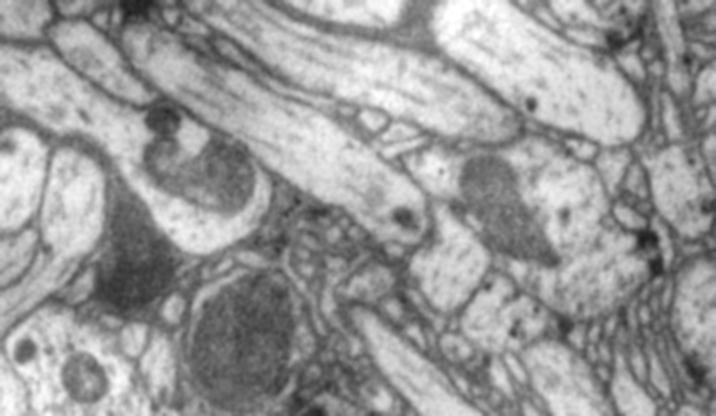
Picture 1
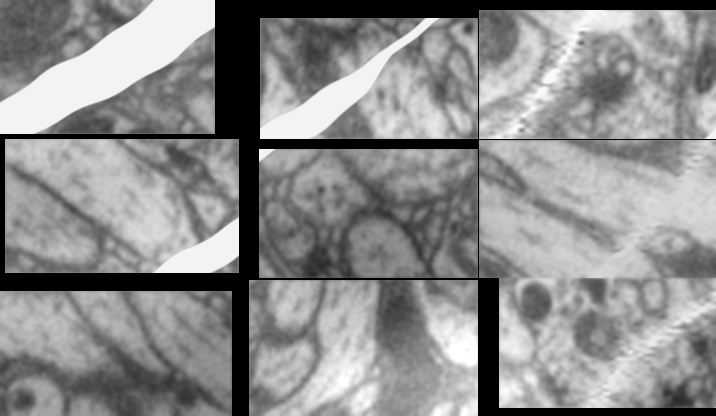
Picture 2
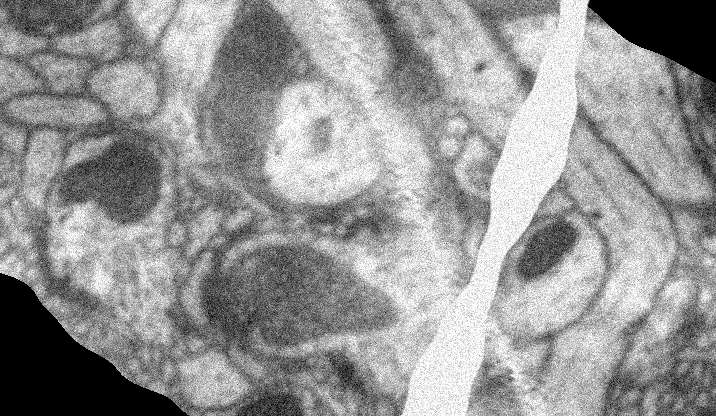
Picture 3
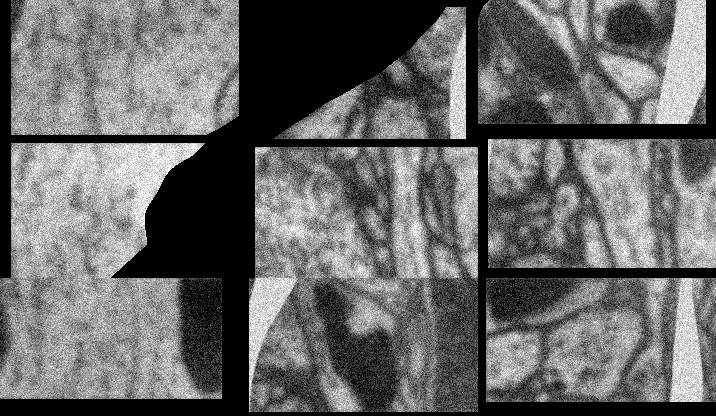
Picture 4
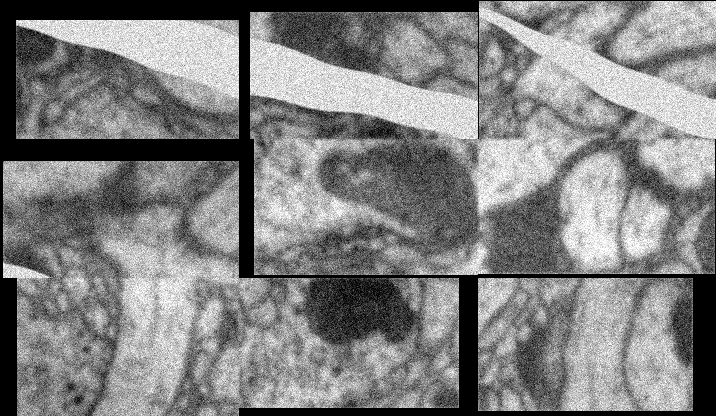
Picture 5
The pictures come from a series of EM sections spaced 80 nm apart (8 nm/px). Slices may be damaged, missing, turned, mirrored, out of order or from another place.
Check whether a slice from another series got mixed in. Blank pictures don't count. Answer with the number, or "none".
4

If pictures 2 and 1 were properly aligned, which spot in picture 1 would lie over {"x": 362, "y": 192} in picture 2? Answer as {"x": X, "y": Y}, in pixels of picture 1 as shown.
{"x": 530, "y": 302}

